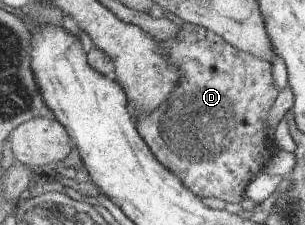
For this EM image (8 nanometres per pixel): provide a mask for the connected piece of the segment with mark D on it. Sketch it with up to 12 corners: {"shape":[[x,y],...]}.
{"shape":[[187,22],[136,115],[199,198],[244,205],[276,146],[271,63]]}

